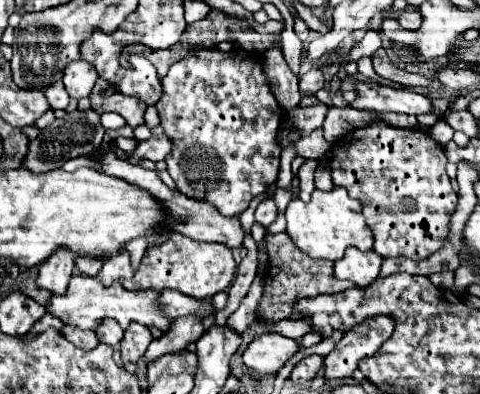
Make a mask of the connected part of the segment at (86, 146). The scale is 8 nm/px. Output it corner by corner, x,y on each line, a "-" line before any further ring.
93,110
87,112
71,112
63,120
55,120
47,130
41,130
37,138
29,142
29,152
25,154
21,166
31,172
49,172
61,168
67,160
85,156
97,148
101,148
105,136
105,128
99,122
99,114

